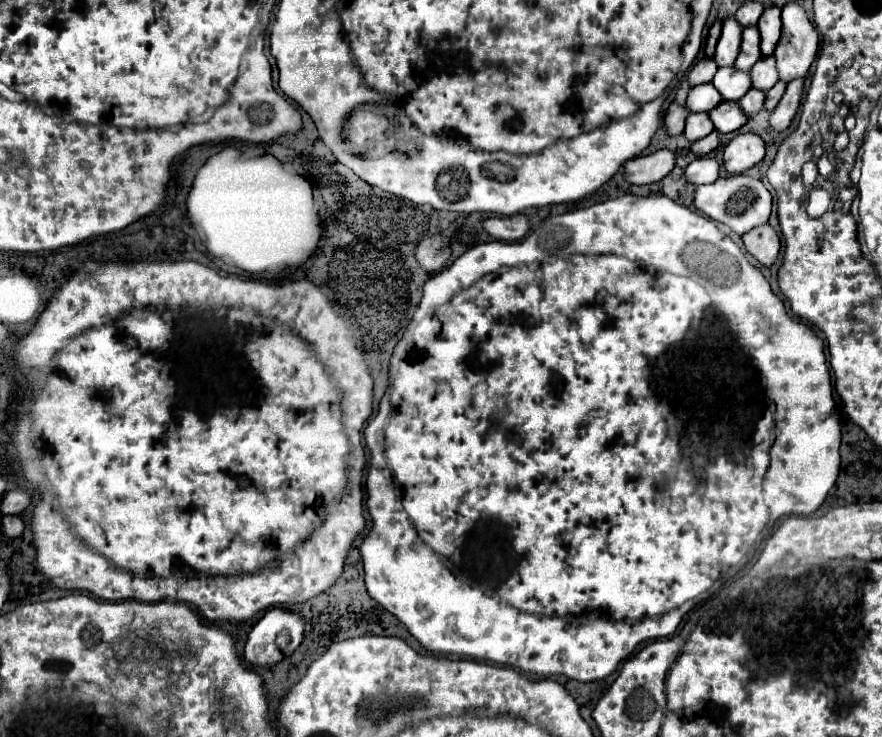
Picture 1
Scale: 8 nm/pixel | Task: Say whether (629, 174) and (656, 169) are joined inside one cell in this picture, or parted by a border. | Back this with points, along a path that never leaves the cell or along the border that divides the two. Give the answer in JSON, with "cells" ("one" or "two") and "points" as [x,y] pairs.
{"cells":"one","points":[[642,176]]}

